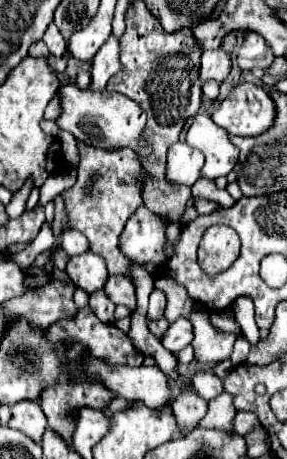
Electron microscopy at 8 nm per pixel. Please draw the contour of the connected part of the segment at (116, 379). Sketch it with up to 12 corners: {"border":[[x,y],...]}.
{"border":[[99,359],[85,367],[105,387],[151,409],[173,403],[159,367],[119,367]]}

